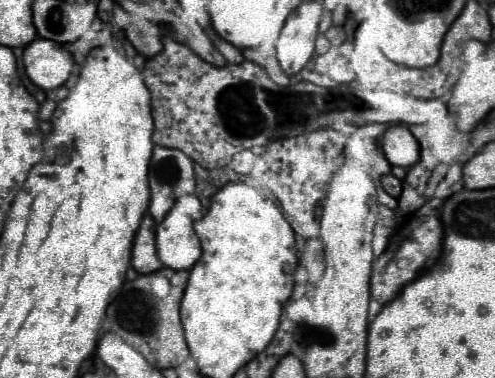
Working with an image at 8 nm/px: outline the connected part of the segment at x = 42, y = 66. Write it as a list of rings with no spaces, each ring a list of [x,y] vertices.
[[[37,37],[23,51],[23,65],[27,77],[45,91],[61,87],[73,69],[73,55],[51,39]]]

